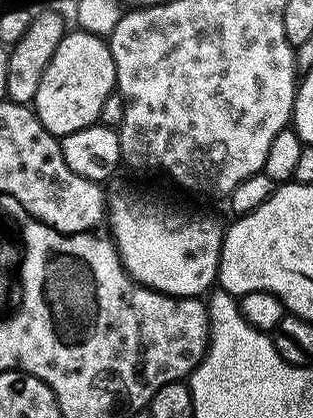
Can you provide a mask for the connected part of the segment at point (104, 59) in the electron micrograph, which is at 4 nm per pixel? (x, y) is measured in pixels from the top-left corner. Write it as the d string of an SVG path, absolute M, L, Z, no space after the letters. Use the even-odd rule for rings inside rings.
M75 28L64 34L61 44L57 44L57 52L53 52L53 60L49 60L45 76L41 76L41 88L37 88L33 109L46 130L62 136L96 125L102 105L116 90L113 52L108 39Z

